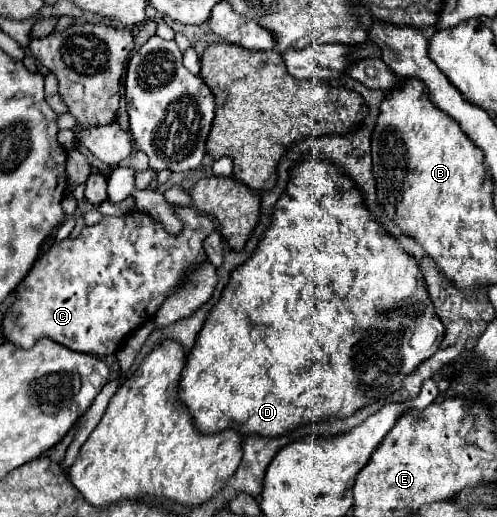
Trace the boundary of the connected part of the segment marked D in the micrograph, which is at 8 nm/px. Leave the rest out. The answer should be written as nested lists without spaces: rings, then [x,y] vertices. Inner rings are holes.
[[[307,154],[290,169],[290,179],[288,179],[286,191],[274,205],[272,223],[264,231],[262,239],[258,241],[254,255],[230,273],[230,281],[224,287],[220,301],[208,313],[206,323],[204,323],[202,331],[198,333],[196,345],[188,353],[186,367],[182,371],[180,399],[190,409],[198,431],[220,433],[222,429],[232,427],[232,429],[240,431],[242,435],[256,433],[256,435],[264,435],[264,437],[276,437],[276,435],[286,433],[288,429],[308,423],[308,421],[330,419],[330,417],[350,417],[360,407],[376,403],[378,399],[392,395],[396,389],[402,387],[402,381],[422,361],[426,361],[428,357],[432,357],[438,351],[442,337],[444,337],[444,325],[434,311],[434,305],[426,291],[426,281],[424,281],[422,269],[418,267],[418,263],[414,263],[414,257],[408,255],[404,251],[404,247],[396,239],[390,237],[390,233],[384,229],[384,225],[372,217],[370,209],[364,205],[364,195],[358,191],[358,187],[354,187],[354,183],[350,183],[350,179],[346,179],[346,175],[342,175],[342,171],[338,171],[338,167],[334,167],[334,163],[326,158]],[[430,317],[432,317],[432,327],[436,331],[442,331],[442,335],[438,335],[432,349],[416,351],[410,347],[410,337],[422,321],[430,323]]]

